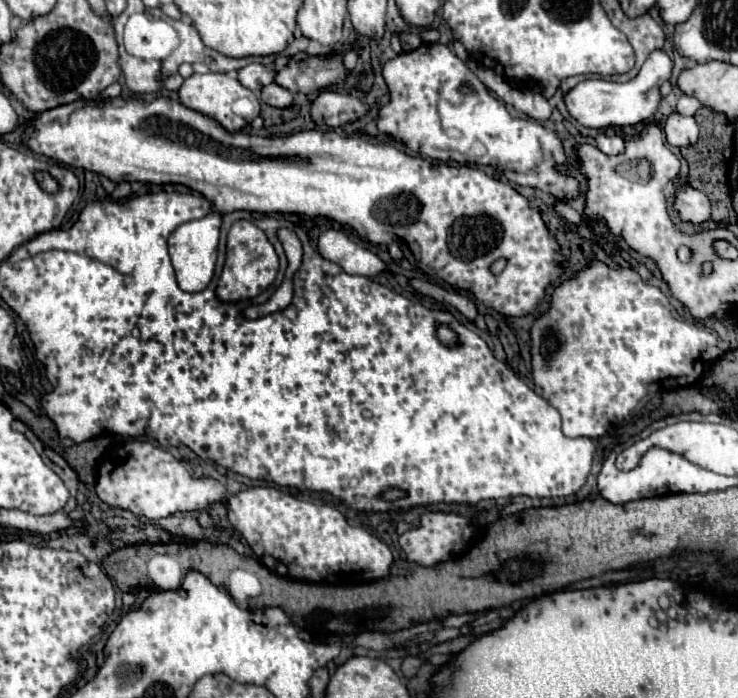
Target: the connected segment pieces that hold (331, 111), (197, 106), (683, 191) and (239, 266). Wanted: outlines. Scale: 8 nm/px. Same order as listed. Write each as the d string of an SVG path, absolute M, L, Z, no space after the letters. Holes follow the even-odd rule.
M328 89L322 91L312 103L312 119L318 125L328 125L328 127L340 127L352 123L364 117L366 113L368 113L368 105L362 99Z
M194 73L188 79L184 79L184 83L178 89L178 93L180 93L182 105L186 105L188 109L194 109L194 111L198 111L198 113L202 113L206 117L212 117L214 121L218 121L218 125L222 125L230 133L232 131L240 131L242 127L246 127L246 123L250 123L252 119L256 119L258 113L260 113L258 97L250 89L242 87L238 83L238 79L234 79L230 75L224 75L224 73L206 73L206 75ZM240 99L252 101L252 107L248 107L248 111L246 109L238 111L236 101L240 101Z
M676 183L674 187L676 187L676 195L672 199L672 205L678 211L680 221L692 223L692 225L706 223L710 219L710 201L708 201L708 197L702 191L690 187L690 185Z
M236 221L228 233L226 243L226 263L222 277L218 281L218 297L222 301L238 301L238 299L250 299L260 295L264 289L272 285L278 271L278 255L270 241L266 239L264 231L260 231L250 221Z

